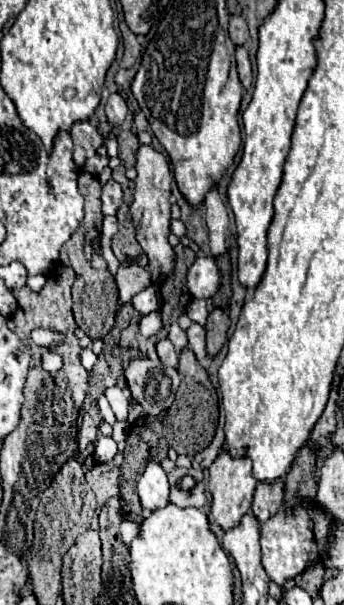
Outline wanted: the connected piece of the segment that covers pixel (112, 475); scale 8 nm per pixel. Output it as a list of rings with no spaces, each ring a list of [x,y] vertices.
[[[121,454],[119,460],[113,460],[109,464],[95,464],[85,474],[85,480],[97,494],[99,506],[103,506],[115,494],[119,494],[119,464],[121,464]]]

